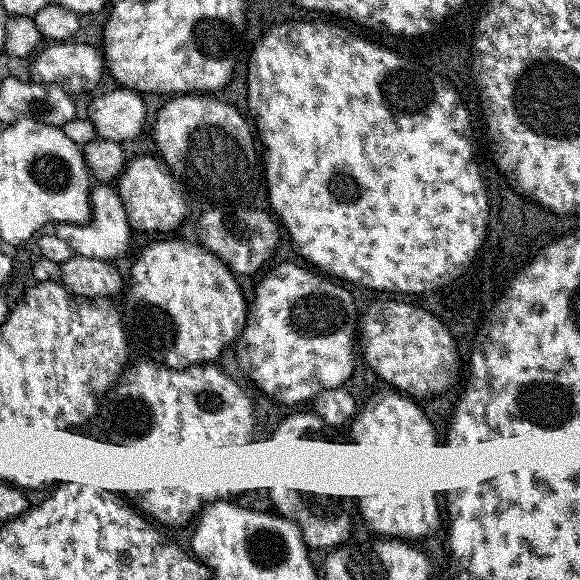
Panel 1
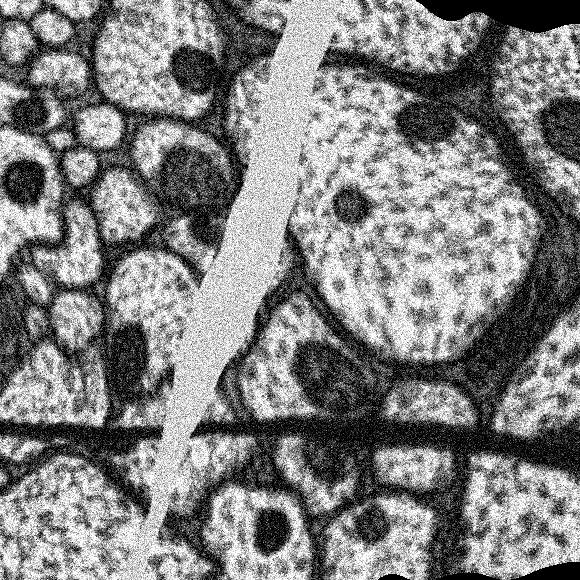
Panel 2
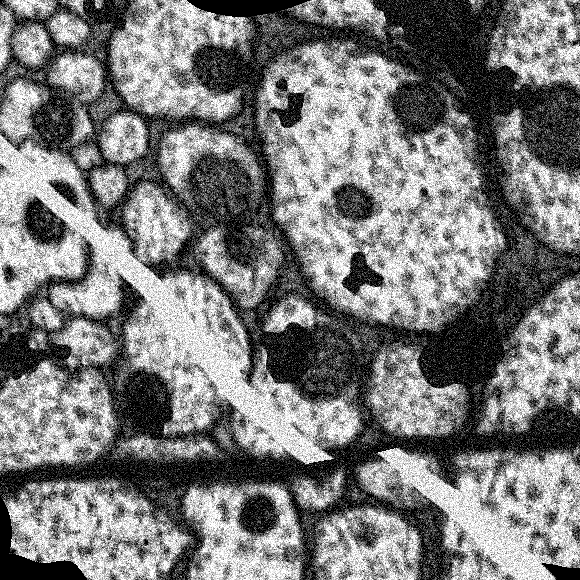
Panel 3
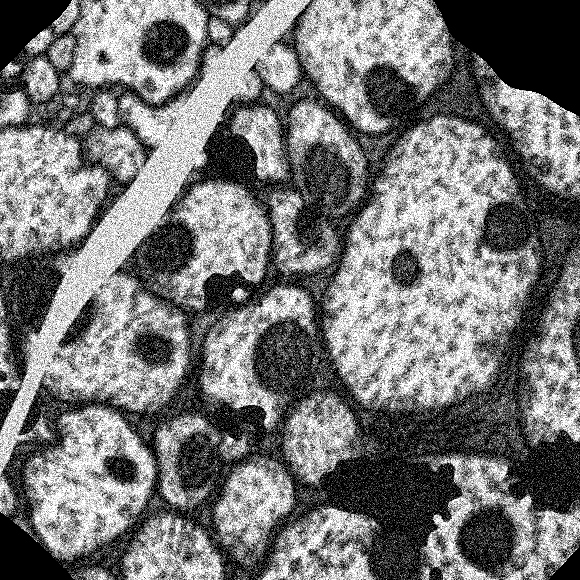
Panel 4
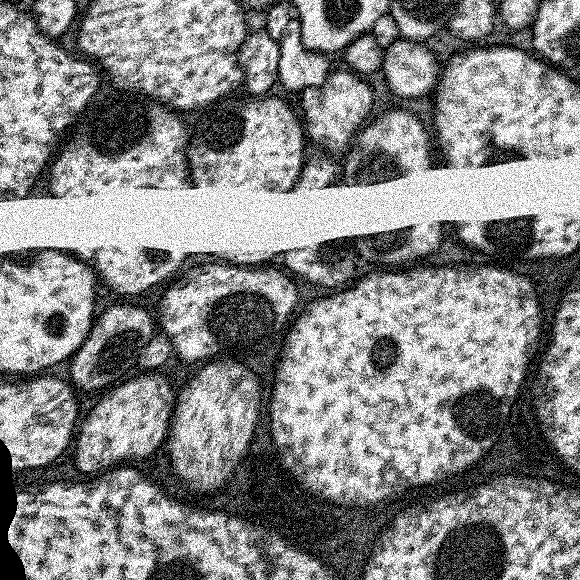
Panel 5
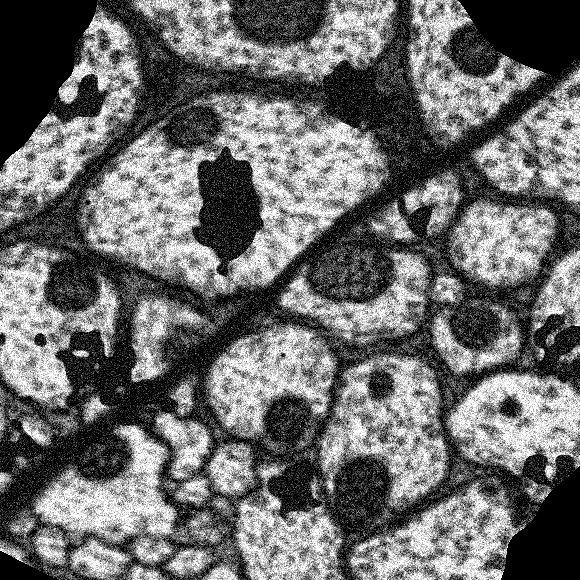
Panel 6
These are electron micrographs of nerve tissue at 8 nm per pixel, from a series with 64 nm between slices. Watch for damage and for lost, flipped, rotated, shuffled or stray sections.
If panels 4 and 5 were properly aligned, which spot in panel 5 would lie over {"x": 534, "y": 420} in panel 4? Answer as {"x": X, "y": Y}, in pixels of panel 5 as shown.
{"x": 381, "y": 562}

